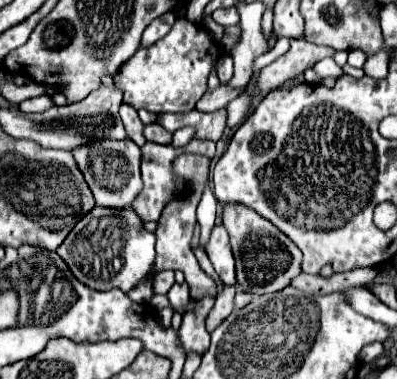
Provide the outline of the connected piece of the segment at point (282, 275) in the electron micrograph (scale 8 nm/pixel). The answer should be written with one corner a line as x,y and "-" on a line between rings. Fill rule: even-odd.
228,205
224,207
222,223
230,235
230,247
236,259
236,283
244,293
276,293
288,287
290,281
302,273
302,251
292,243
292,239
288,239
288,235
278,231
278,227
260,217
256,211
244,205

